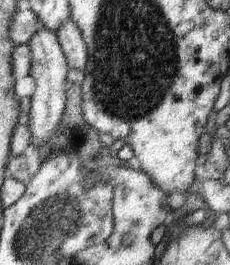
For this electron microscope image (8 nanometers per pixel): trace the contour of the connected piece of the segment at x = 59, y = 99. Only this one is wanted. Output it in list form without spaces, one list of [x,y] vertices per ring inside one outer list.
[[[44,25],[30,38],[28,45],[32,58],[30,75],[35,79],[37,87],[31,97],[31,110],[29,112],[32,123],[28,129],[31,133],[32,143],[38,145],[40,151],[41,147],[46,147],[47,141],[55,134],[63,117],[63,111],[67,104],[65,83],[69,67],[64,52],[58,43],[57,35]]]

